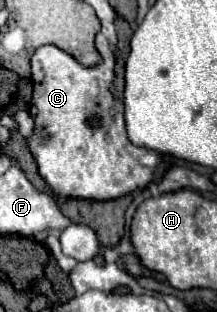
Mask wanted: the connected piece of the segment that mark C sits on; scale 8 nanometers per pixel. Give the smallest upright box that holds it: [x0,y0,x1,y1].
[27,34,153,200]

